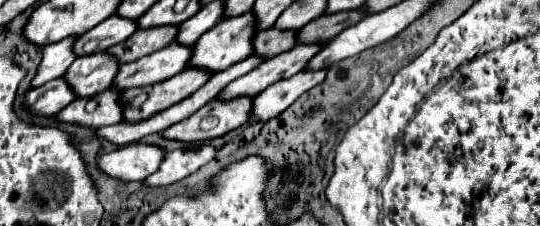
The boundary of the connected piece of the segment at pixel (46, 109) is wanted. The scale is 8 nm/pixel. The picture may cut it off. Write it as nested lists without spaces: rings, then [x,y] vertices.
[[[56,78],[46,82],[44,86],[32,88],[26,96],[26,104],[32,112],[42,114],[42,116],[54,116],[66,104],[70,104],[76,98],[76,92],[64,78]]]

